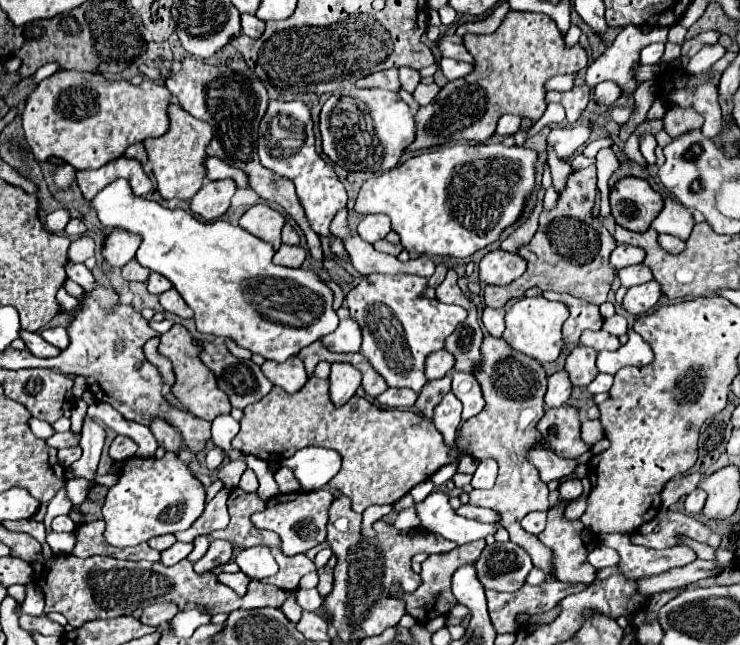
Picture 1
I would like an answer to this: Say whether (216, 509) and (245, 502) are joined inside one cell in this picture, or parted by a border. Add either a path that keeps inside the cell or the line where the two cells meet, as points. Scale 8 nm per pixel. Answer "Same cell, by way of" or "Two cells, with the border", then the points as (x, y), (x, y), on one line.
Two cells, with the border (210, 537), (213, 532), (224, 530), (229, 525), (227, 500), (230, 496), (231, 490)

